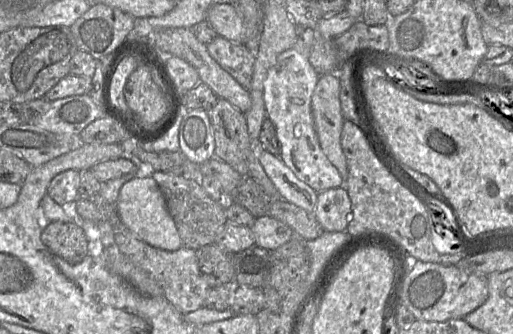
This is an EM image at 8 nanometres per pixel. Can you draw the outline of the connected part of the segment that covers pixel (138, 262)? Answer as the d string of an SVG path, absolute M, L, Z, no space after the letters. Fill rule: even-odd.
M117 212L110 220L113 229L114 243L137 267L152 274L164 290L164 297L183 315L201 307L209 292L209 285L202 276L197 251L182 246L175 251L166 251L153 247L140 240L120 219Z

